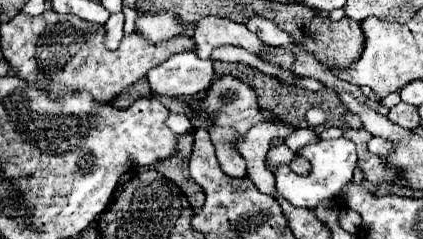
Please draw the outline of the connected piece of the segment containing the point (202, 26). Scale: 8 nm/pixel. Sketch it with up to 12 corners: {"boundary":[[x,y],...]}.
{"boundary":[[205,16],[193,38],[199,58],[223,44],[237,44],[253,54],[263,42],[245,24]]}

